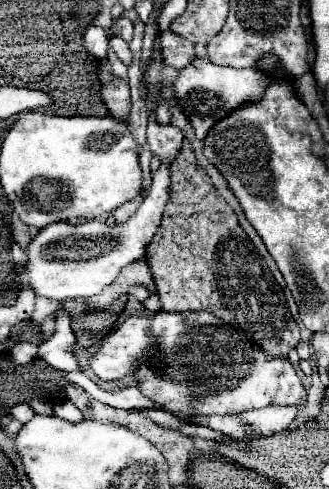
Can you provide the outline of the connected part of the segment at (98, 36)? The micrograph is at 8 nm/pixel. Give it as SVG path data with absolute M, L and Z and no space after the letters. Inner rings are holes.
M89 26L89 28L85 30L83 46L85 52L89 52L91 56L95 56L95 58L101 60L101 58L107 56L109 38L107 38L107 34L105 34L103 28L99 28L99 26Z

